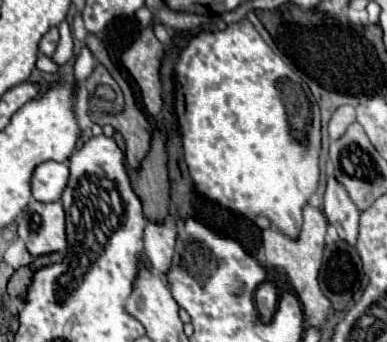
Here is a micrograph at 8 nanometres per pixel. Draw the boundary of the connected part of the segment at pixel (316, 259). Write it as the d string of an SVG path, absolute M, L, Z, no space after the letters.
M311 204L305 206L303 210L303 228L297 238L285 238L281 230L267 228L263 230L263 248L265 248L265 266L267 268L279 268L285 274L287 286L297 294L301 300L301 306L305 310L307 322L313 326L321 326L325 322L325 314L331 310L329 300L323 296L319 284L317 284L317 274L323 258L323 246L325 246L325 232L327 232L327 220L323 216L321 208L315 208Z

